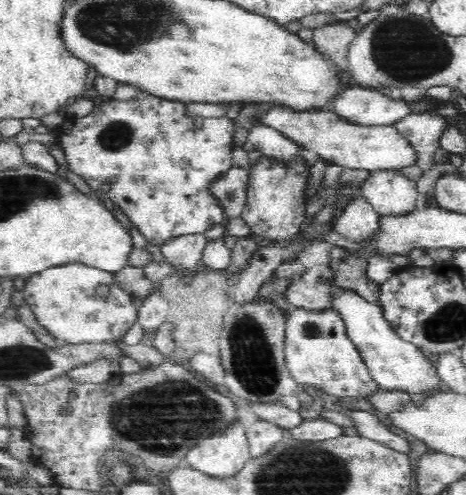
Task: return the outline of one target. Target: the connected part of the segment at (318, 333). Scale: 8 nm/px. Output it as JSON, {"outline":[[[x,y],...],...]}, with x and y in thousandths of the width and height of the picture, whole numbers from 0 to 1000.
{"outline":[[[622,620],[609,675],[609,739],[637,778],[672,780],[680,792],[723,810],[788,808],[818,792],[742,663],[734,632],[719,622],[672,628]]]}

